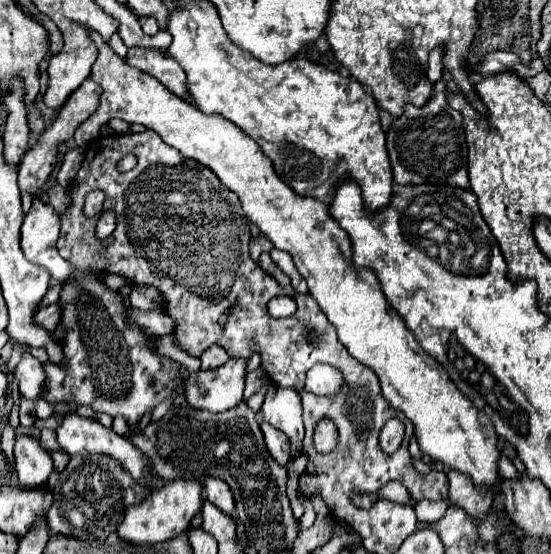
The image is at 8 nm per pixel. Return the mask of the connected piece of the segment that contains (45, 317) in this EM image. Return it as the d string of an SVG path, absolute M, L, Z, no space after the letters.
M59 303L43 307L35 315L35 323L39 323L41 327L45 327L47 331L55 331L55 327L59 325L59 321L61 321L61 305Z

